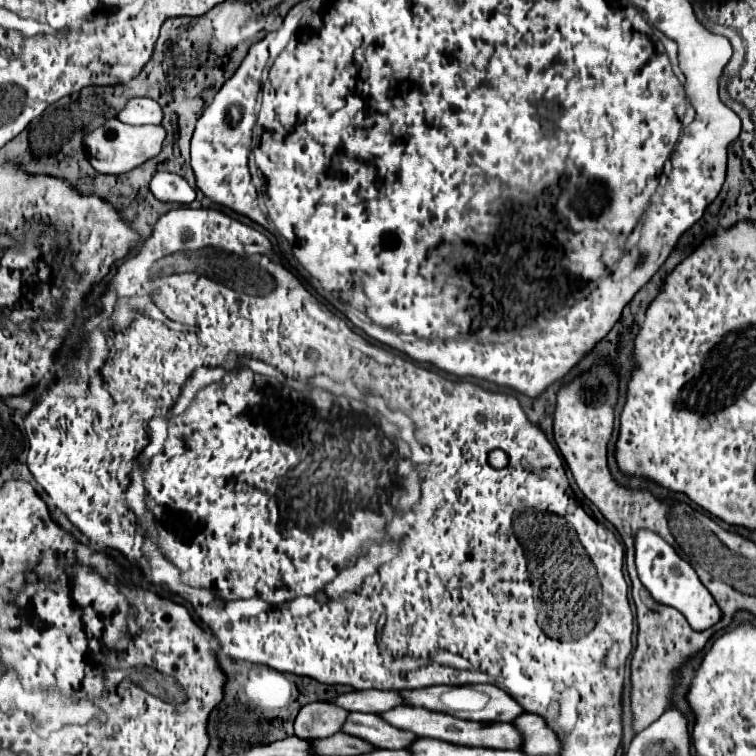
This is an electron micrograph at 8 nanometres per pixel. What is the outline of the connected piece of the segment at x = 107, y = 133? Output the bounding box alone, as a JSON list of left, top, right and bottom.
[85,119,165,175]

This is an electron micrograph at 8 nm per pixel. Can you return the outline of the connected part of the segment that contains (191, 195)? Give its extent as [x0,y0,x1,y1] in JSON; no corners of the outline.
[151,173,195,205]

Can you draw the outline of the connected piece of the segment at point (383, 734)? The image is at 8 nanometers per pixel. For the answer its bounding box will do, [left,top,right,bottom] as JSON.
[343,713,419,749]

